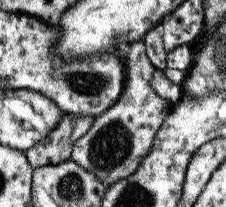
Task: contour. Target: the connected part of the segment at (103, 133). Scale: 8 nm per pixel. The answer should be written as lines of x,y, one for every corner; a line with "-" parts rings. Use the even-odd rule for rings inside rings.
142,41
126,47
120,57
124,59
126,69
126,83
120,99
108,111
104,111
102,117
94,117
92,131
74,143
70,155
70,161
94,173
106,187
132,177
140,169
142,161
154,149
156,135
162,131
164,121
174,109
172,101
160,99
152,89
152,79
158,69
152,65
152,61
148,61
148,51
144,49

